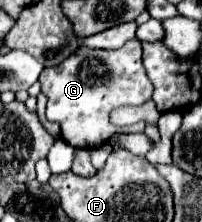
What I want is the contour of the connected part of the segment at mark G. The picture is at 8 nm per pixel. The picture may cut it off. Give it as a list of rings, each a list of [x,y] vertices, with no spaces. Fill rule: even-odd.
[[[140,41],[126,43],[122,49],[90,49],[80,45],[64,63],[48,67],[40,73],[42,93],[48,97],[46,117],[62,127],[60,137],[72,147],[100,147],[118,131],[144,131],[146,123],[134,123],[130,127],[118,129],[110,123],[108,115],[120,105],[142,105],[152,97],[152,83],[142,65],[142,45]]]

